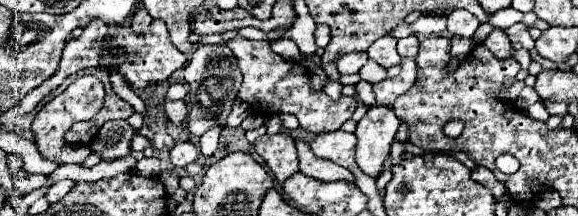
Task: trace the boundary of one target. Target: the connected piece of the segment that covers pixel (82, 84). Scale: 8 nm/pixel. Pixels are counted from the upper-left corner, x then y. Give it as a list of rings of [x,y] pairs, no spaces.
[[[81,76],[73,84],[69,84],[65,92],[61,92],[51,102],[47,102],[37,112],[37,116],[35,116],[33,124],[31,124],[31,130],[35,134],[35,144],[37,144],[39,154],[45,160],[51,160],[51,162],[56,162],[60,165],[83,163],[91,154],[91,149],[89,147],[74,147],[74,145],[67,144],[65,134],[71,128],[71,124],[87,120],[87,118],[93,118],[103,108],[103,96],[105,96],[103,84],[95,76]]]

